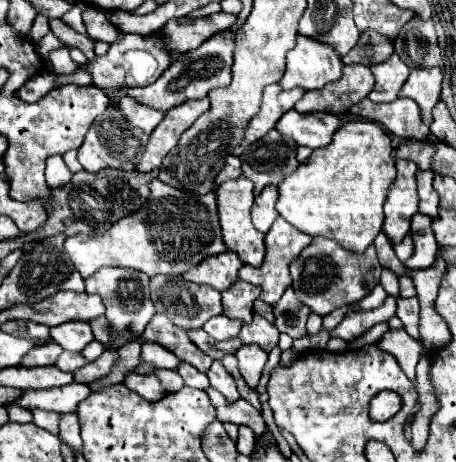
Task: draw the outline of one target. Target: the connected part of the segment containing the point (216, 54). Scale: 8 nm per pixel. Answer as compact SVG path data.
M234 30L218 32L210 40L206 40L200 48L180 54L162 76L144 88L124 88L122 94L136 98L142 104L148 104L158 110L170 110L174 106L180 106L186 100L198 100L204 98L210 90L228 86L230 84L230 68L232 68L232 56L234 56Z

